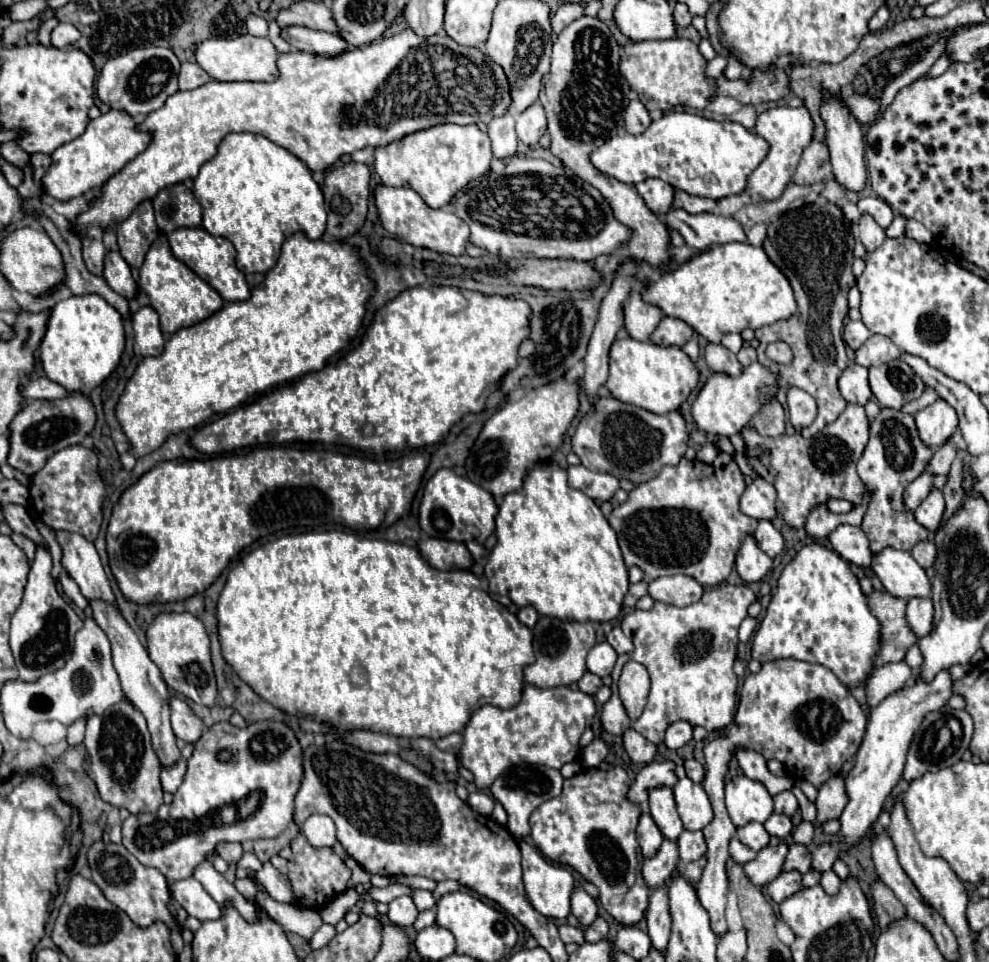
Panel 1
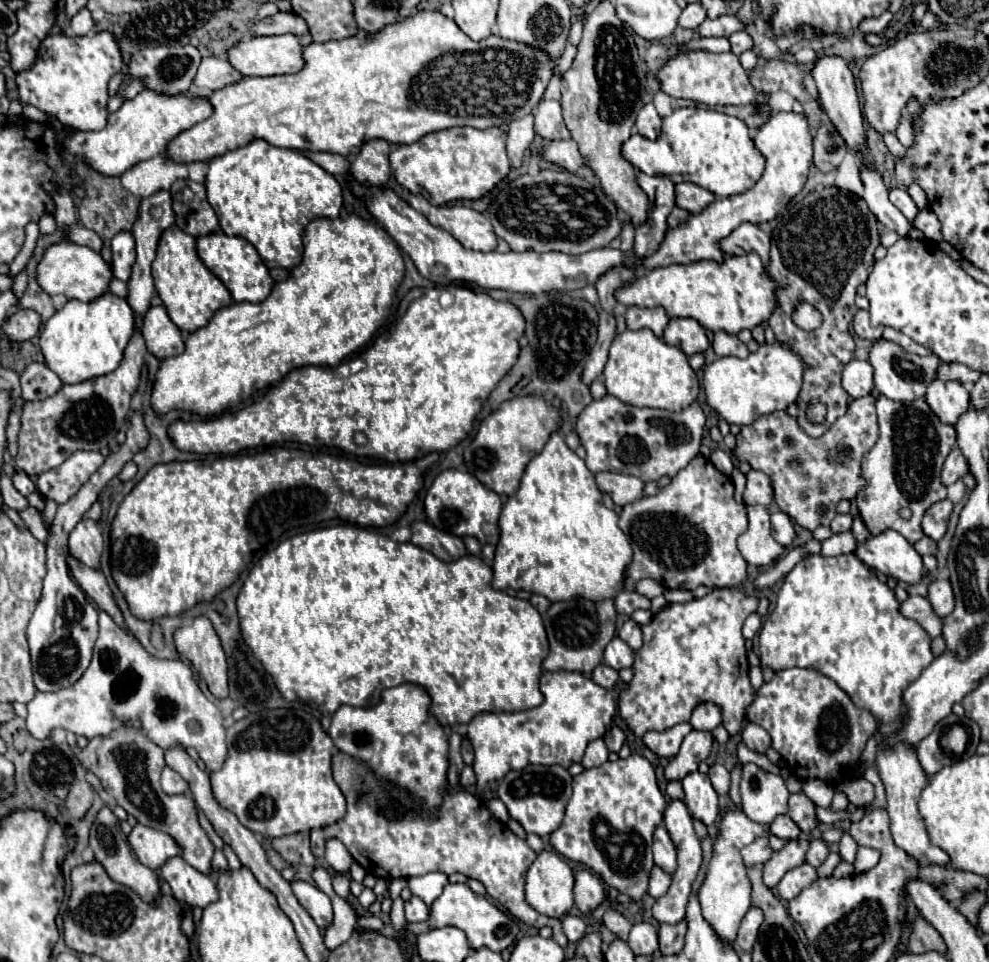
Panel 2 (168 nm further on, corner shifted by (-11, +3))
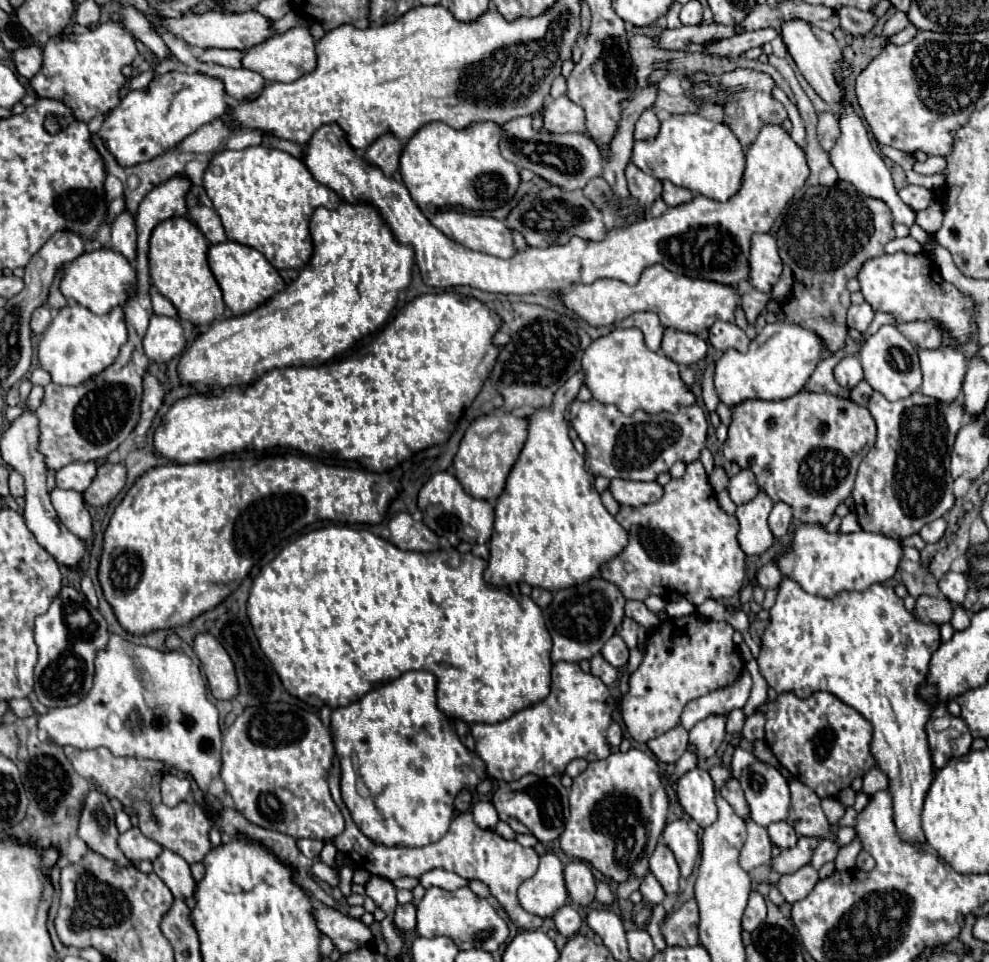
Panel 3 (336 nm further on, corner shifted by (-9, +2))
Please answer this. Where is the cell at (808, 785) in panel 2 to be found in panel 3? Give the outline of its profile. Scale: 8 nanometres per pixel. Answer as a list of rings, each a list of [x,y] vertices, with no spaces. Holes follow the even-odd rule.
[[[823,799],[823,811],[827,813],[827,819],[831,821],[831,825],[837,825],[839,819],[843,817],[843,813],[845,813],[845,807],[837,799],[835,801]]]

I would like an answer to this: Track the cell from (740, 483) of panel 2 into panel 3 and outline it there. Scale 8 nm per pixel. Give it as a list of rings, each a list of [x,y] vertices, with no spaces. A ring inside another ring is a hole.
[[[759,491],[749,503],[737,507],[739,519],[739,545],[745,555],[759,555],[773,545],[773,535],[767,527],[767,517],[771,513],[773,501],[765,491]]]

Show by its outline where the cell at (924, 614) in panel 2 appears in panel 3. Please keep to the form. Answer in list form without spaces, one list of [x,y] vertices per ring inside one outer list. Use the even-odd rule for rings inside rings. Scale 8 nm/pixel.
[[[921,595],[913,611],[913,615],[919,621],[937,623],[937,625],[947,623],[951,619],[951,613],[953,613],[953,605],[947,597],[929,597],[929,595]]]

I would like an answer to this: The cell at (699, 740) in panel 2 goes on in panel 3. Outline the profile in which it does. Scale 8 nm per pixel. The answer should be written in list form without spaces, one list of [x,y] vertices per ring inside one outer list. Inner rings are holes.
[[[709,715],[707,719],[699,721],[689,731],[689,739],[697,747],[699,759],[707,759],[707,757],[715,755],[717,747],[723,743],[723,739],[727,735],[725,723],[727,723],[727,715]]]

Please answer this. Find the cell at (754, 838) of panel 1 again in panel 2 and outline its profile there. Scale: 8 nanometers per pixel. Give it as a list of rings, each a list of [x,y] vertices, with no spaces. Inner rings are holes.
[[[741,810],[727,812],[719,824],[721,824],[721,828],[719,828],[719,834],[717,834],[715,844],[713,844],[713,858],[709,862],[709,872],[707,872],[707,878],[705,878],[697,896],[699,896],[701,908],[703,908],[705,920],[715,928],[715,932],[725,942],[733,944],[733,940],[737,936],[739,922],[743,920],[743,916],[751,908],[749,878],[747,878],[747,874],[741,874],[741,854],[739,854],[739,850],[745,844],[751,844],[755,838],[769,836],[771,832],[769,832],[769,824],[757,824],[757,822],[749,820]]]

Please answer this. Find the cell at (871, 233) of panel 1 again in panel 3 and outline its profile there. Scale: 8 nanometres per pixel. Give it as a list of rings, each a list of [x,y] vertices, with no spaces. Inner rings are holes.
[[[843,59],[839,63],[839,69],[835,71],[835,81],[837,85],[841,85],[843,89],[843,95],[839,99],[839,137],[837,137],[837,143],[833,145],[833,149],[829,151],[829,161],[831,165],[837,169],[839,173],[839,179],[843,181],[849,181],[853,183],[863,195],[871,195],[871,197],[879,197],[881,201],[887,201],[891,213],[893,213],[893,219],[897,223],[905,223],[907,227],[911,227],[915,223],[915,211],[903,203],[897,195],[897,189],[893,187],[893,179],[891,179],[891,171],[885,167],[883,159],[875,153],[869,137],[867,137],[867,129],[863,125],[863,119],[857,117],[855,109],[851,107],[851,103],[847,101],[847,95],[845,95],[845,89],[847,89],[847,79],[851,75],[851,69],[849,69],[849,63]]]

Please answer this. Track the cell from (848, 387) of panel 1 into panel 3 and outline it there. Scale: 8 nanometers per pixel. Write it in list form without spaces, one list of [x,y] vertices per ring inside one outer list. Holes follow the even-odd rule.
[[[849,355],[849,357],[843,357],[835,369],[833,369],[833,375],[835,375],[835,381],[845,387],[845,389],[853,389],[861,379],[863,379],[863,369],[859,365],[859,359]]]

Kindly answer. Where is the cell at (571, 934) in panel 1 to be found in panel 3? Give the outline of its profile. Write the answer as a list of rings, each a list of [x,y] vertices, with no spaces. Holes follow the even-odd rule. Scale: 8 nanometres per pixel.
[[[563,905],[561,909],[557,909],[553,915],[553,921],[555,921],[557,931],[563,937],[573,937],[581,927],[581,917],[571,905]]]

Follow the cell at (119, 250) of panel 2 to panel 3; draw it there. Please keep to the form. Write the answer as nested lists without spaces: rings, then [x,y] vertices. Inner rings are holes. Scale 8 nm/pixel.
[[[123,211],[109,225],[109,229],[111,229],[111,237],[109,237],[105,247],[125,255],[133,263],[135,257],[137,257],[137,225],[135,225],[135,217],[129,211]]]

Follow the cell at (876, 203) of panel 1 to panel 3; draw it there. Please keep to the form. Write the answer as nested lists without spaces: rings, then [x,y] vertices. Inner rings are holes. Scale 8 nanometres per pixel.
[[[907,185],[905,189],[899,191],[899,197],[903,201],[907,201],[907,205],[911,205],[915,211],[927,209],[935,201],[935,193],[927,187],[919,187],[919,185]]]

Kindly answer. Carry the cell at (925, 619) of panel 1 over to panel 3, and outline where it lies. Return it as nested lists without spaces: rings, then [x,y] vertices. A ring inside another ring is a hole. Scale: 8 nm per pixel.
[[[947,571],[939,581],[939,589],[951,603],[963,603],[965,595],[967,595],[967,589],[969,589],[967,575],[965,573]]]

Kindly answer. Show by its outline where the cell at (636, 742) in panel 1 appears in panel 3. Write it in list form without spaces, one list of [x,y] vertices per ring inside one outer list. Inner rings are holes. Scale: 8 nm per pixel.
[[[677,725],[673,729],[669,729],[667,733],[651,739],[647,745],[649,749],[653,751],[653,755],[663,761],[663,763],[675,763],[687,749],[687,743],[689,743],[689,737],[687,737],[687,731]]]

